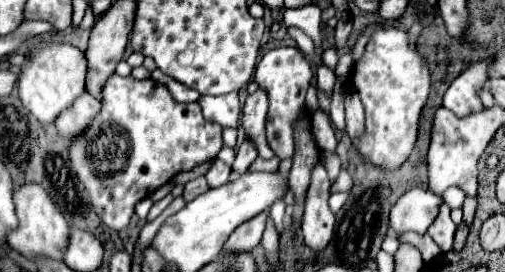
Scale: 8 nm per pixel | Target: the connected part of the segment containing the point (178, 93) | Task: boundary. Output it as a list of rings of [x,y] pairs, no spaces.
[[[155,69],[155,71],[151,73],[151,79],[155,79],[155,81],[159,81],[159,83],[163,83],[163,85],[169,89],[169,93],[173,95],[173,99],[175,99],[177,103],[193,103],[193,101],[197,101],[197,99],[201,97],[197,91],[193,91],[193,89],[189,89],[189,87],[181,85],[179,81],[171,79],[169,75],[161,73],[159,69]]]

